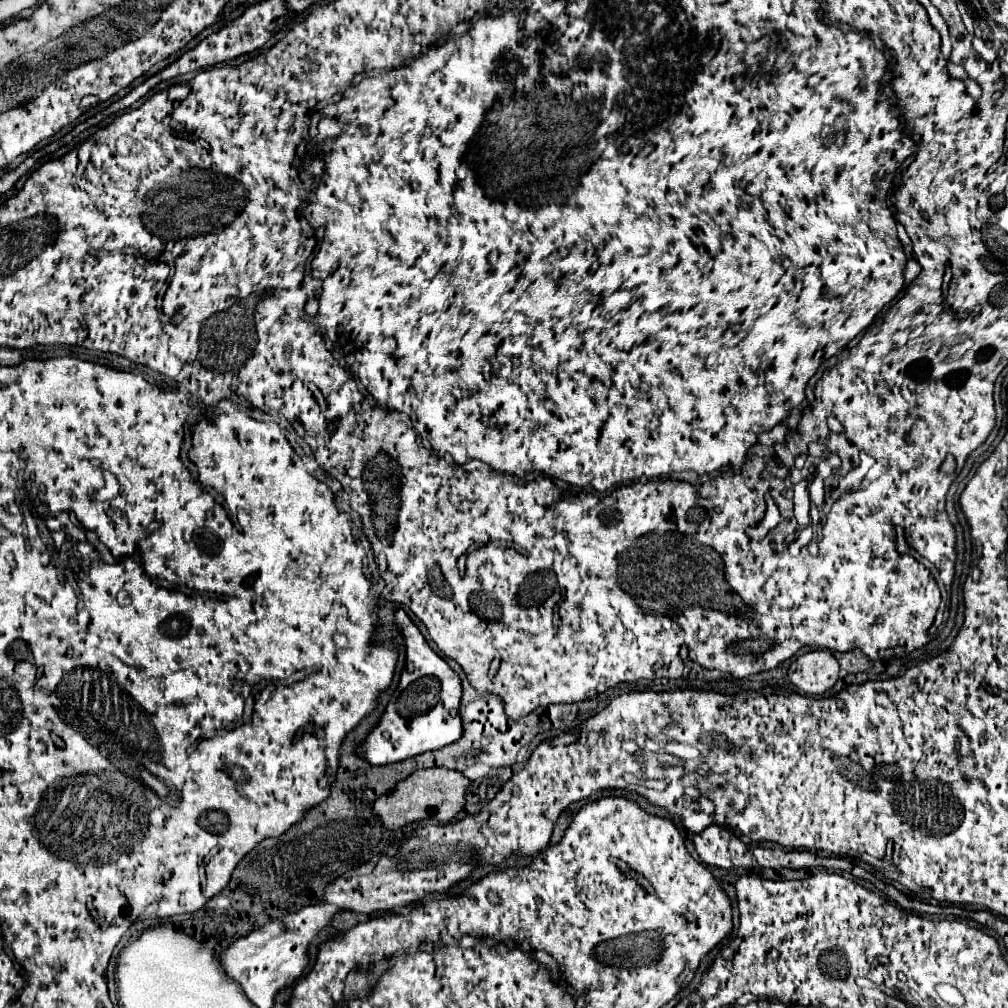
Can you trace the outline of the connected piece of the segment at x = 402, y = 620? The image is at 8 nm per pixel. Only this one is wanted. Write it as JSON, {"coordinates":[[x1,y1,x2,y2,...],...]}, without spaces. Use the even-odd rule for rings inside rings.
{"coordinates":[[403,610,395,612,395,626,401,630,405,640,405,656,407,656,405,668,401,672,393,696,387,702,387,708,379,724,355,748,357,750,355,756,363,756,369,764,375,766,395,764,429,750,439,750,447,744,453,744,463,734,459,716,459,702,461,702,459,676,447,666,443,658,439,658,429,648,419,628,411,622,411,618]]}

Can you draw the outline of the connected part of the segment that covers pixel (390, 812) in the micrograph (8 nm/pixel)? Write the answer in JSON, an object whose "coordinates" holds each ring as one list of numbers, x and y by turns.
{"coordinates":[[449,768,417,770,409,778,399,782,389,794,383,794,383,796,379,796,379,800,375,800,375,804,373,804,375,816,379,816,381,824,387,830,395,830,409,822,425,820,425,818,429,818,437,824,447,824,459,810,463,810,463,804,465,804,463,790,469,784,471,782,457,770,449,770]]}

